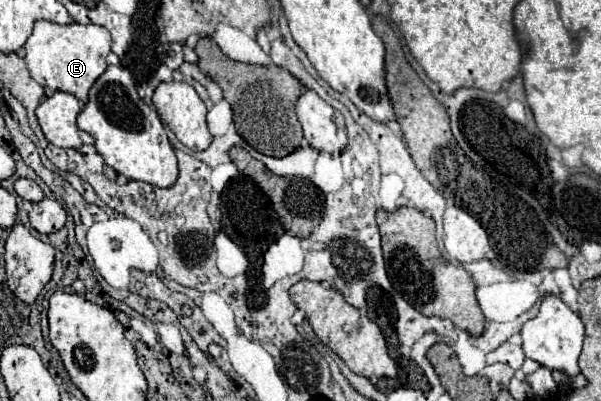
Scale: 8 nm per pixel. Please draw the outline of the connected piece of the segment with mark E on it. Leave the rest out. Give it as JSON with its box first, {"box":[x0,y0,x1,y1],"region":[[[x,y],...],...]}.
{"box":[25,21,111,103],"region":[[[37,21],[31,37],[25,43],[25,63],[31,77],[47,89],[69,91],[85,103],[89,87],[107,69],[105,57],[111,51],[111,33],[101,25],[67,23],[57,25],[51,21]]]}

